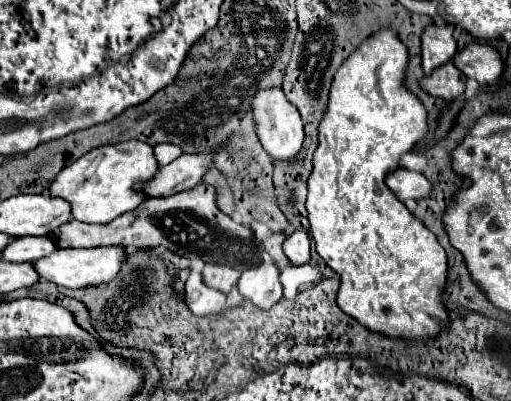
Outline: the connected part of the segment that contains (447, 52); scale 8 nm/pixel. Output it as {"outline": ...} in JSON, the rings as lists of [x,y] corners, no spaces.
{"outline":[[[429,25],[423,33],[423,71],[425,75],[433,73],[433,69],[451,61],[457,51],[457,43],[453,39],[451,25]]]}

